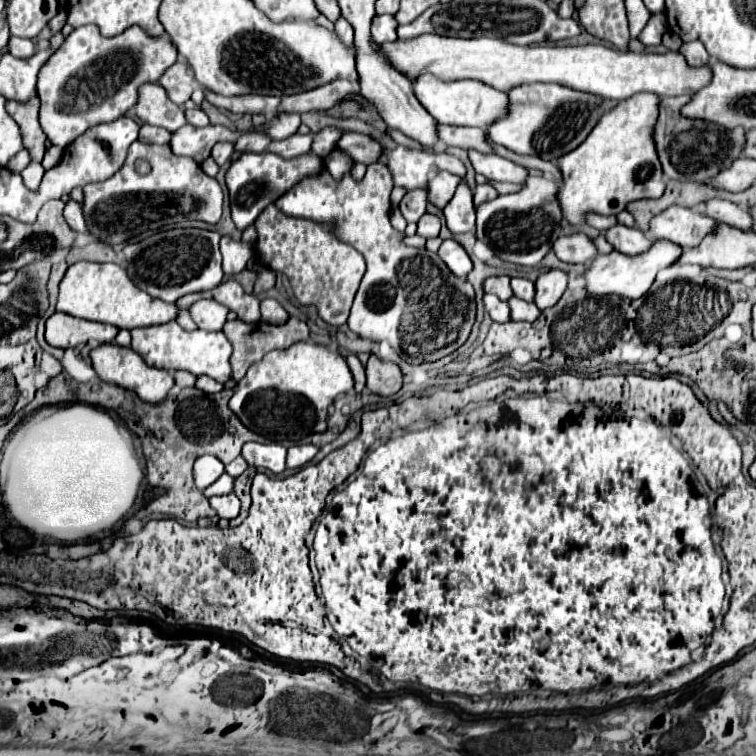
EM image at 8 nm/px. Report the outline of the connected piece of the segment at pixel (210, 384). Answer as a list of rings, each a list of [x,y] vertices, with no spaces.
[[[198,376],[198,378],[196,378],[196,388],[202,390],[202,392],[206,392],[206,394],[214,394],[214,392],[220,392],[220,390],[222,390],[222,384],[214,382],[214,380],[208,378],[208,376]]]

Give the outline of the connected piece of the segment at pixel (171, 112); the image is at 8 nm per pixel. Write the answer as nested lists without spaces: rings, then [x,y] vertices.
[[[144,84],[138,88],[138,100],[134,104],[134,114],[152,126],[162,126],[170,132],[186,124],[184,110],[174,106],[166,98],[166,92],[158,84]]]

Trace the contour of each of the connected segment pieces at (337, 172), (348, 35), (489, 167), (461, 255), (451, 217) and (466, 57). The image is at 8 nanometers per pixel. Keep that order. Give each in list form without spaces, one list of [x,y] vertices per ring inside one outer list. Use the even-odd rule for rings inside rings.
[[[334,150],[334,152],[326,158],[326,168],[328,168],[328,172],[330,172],[332,176],[340,178],[340,176],[344,176],[346,172],[350,172],[352,160],[346,158],[346,154],[342,154],[340,150]]]
[[[342,16],[338,18],[338,22],[334,22],[334,32],[346,46],[354,45],[354,30]]]
[[[470,150],[468,158],[470,158],[476,174],[482,174],[490,180],[524,184],[526,176],[528,176],[528,170],[524,166],[514,164],[512,160],[506,160],[498,154],[482,154],[478,150]]]
[[[444,240],[438,256],[446,262],[446,266],[458,276],[458,278],[466,278],[468,272],[472,270],[472,260],[466,254],[466,250],[462,248],[462,244],[458,244],[456,240]]]
[[[466,182],[458,184],[452,200],[444,206],[444,216],[446,216],[446,226],[454,232],[470,232],[476,222],[476,210],[472,204],[472,190]]]
[[[422,34],[410,40],[384,42],[376,48],[376,54],[386,58],[398,72],[410,82],[422,74],[432,74],[438,80],[474,78],[496,90],[508,92],[510,88],[532,82],[556,82],[574,90],[596,94],[604,100],[626,100],[638,92],[654,92],[664,96],[696,94],[712,80],[712,68],[688,66],[680,52],[648,52],[634,54],[606,46],[514,46],[498,42],[498,38],[448,38],[438,34]]]

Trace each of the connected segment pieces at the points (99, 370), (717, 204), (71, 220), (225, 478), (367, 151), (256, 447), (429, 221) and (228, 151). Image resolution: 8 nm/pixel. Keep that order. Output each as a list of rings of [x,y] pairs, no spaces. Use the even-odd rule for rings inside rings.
[[[114,342],[100,344],[98,348],[94,348],[90,352],[90,360],[92,360],[92,366],[94,366],[94,370],[96,370],[96,374],[98,374],[100,380],[116,384],[116,386],[122,386],[126,390],[132,390],[144,402],[150,402],[150,404],[162,402],[166,398],[168,390],[174,386],[174,378],[172,378],[170,372],[148,366],[132,348],[122,348],[118,344],[114,344]]]
[[[712,198],[712,200],[704,202],[704,214],[714,218],[716,222],[724,222],[728,226],[734,226],[734,228],[740,228],[746,232],[752,228],[750,214],[742,206],[726,202],[726,200]]]
[[[68,200],[66,202],[66,206],[64,206],[64,220],[66,220],[66,224],[74,230],[74,232],[82,232],[82,234],[86,234],[88,230],[86,230],[86,222],[84,222],[84,216],[82,216],[82,208],[80,208],[80,204],[76,202],[76,200]]]
[[[222,474],[214,484],[210,484],[210,486],[204,490],[204,496],[210,498],[210,496],[230,494],[230,492],[232,492],[232,484],[234,484],[234,478],[228,476],[228,474]]]
[[[348,132],[344,134],[336,148],[346,152],[354,162],[364,162],[364,164],[374,164],[382,158],[382,146],[378,140],[366,136],[366,134],[356,134]]]
[[[246,442],[242,446],[242,458],[248,462],[248,466],[254,468],[266,468],[272,474],[284,472],[286,464],[286,448],[280,444],[260,444],[260,442]]]
[[[426,212],[426,214],[418,220],[418,234],[424,236],[424,238],[436,238],[438,232],[440,232],[440,220],[438,220],[438,216]]]
[[[218,142],[218,144],[212,148],[212,158],[216,160],[218,166],[222,166],[224,162],[230,160],[232,152],[234,152],[234,144],[232,144],[232,142]]]

